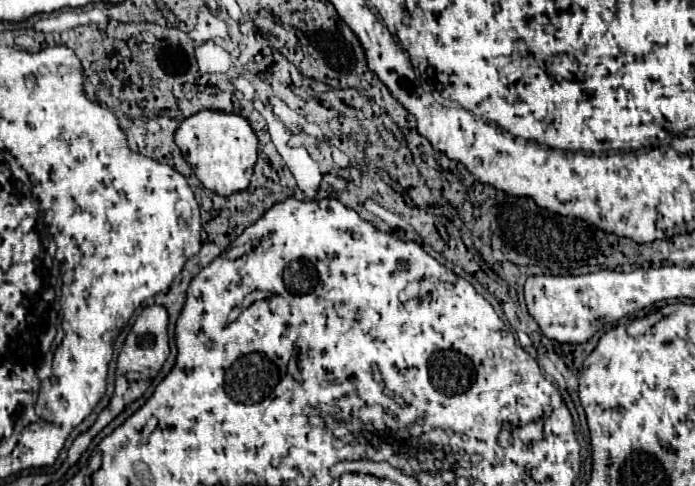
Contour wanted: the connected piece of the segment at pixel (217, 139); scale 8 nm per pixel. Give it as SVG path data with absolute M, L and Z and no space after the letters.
M202 110L180 124L174 140L184 160L208 190L218 192L220 196L230 196L248 188L258 160L258 136L244 116L222 110Z

